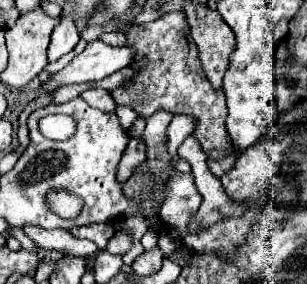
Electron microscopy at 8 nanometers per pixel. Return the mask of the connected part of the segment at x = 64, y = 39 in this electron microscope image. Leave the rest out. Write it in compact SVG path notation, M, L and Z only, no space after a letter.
M62 16L62 22L52 32L52 40L48 46L48 62L56 62L58 58L62 58L70 50L74 50L78 40L80 40L80 34L74 26L74 18Z

